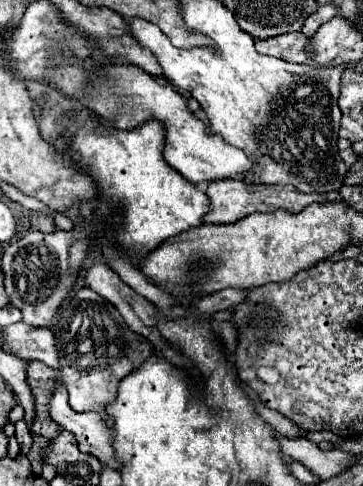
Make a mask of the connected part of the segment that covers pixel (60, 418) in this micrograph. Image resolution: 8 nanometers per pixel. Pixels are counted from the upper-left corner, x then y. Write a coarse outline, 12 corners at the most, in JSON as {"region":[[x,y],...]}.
{"region":[[65,384],[51,398],[49,412],[77,438],[83,452],[121,470],[113,428],[97,412],[73,412]]}

